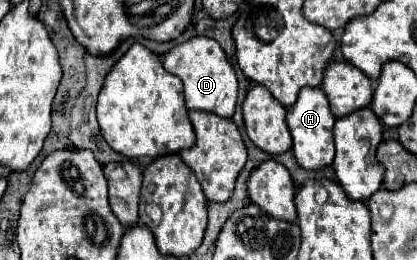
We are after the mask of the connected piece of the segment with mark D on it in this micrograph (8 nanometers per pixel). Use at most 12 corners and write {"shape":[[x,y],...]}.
{"shape":[[217,40],[165,54],[189,110],[233,116],[237,76]]}

